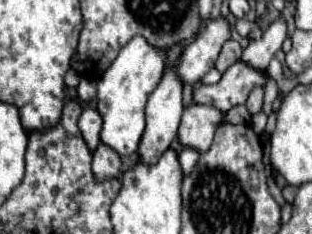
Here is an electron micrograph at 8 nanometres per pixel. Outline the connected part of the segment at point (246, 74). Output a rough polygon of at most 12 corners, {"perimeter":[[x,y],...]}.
{"perimeter":[[236,62],[218,84],[198,84],[192,102],[226,114],[244,104],[262,72]]}

